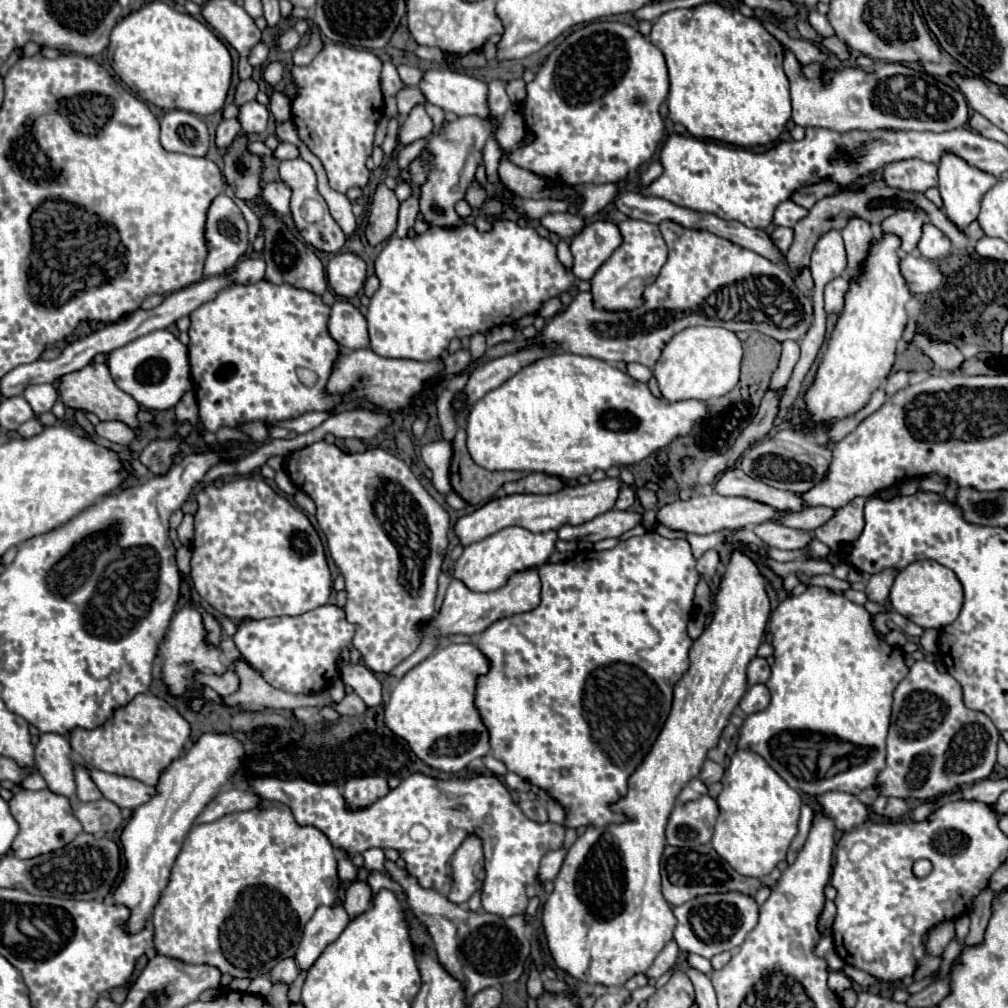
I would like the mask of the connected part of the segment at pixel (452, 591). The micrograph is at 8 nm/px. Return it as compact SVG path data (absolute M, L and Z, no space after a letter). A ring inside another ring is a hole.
M537 567L513 573L503 587L499 587L497 591L489 591L489 593L471 591L465 587L465 583L461 579L453 577L447 587L447 593L443 597L441 609L427 623L419 623L417 627L419 627L421 635L427 635L427 633L437 633L439 637L449 637L449 635L459 635L459 633L477 635L477 633L485 631L491 623L495 623L503 617L533 611L539 603L541 603L541 579L539 579Z

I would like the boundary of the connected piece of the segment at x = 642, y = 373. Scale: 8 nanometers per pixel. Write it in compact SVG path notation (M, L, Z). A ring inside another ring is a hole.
M629 363L629 365L627 365L627 371L629 371L629 375L631 375L633 379L637 379L637 381L647 383L647 381L651 379L651 369L649 369L649 367L645 367L645 365Z

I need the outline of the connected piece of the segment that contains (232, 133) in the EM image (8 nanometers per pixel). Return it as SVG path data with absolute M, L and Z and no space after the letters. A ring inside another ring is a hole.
M229 119L229 121L221 121L217 127L217 135L215 135L215 147L217 149L225 149L241 131L241 125L237 119Z

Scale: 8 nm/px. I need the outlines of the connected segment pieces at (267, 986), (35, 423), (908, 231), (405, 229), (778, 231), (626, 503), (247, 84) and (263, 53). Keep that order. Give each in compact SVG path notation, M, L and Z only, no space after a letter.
M259 976L254 978L248 986L247 992L266 996L272 988L270 979Z
M29 419L23 425L19 425L19 429L17 429L17 433L21 437L33 437L33 435L39 435L41 431L43 431L43 425L39 423L39 419Z
M921 209L899 211L881 223L881 231L883 231L883 235L889 235L889 233L897 235L903 243L903 247L901 247L903 253L911 253L919 243L925 221L927 221L927 215Z
M415 187L413 193L411 193L411 197L407 201L403 201L401 207L399 207L399 223L397 223L395 235L401 237L401 239L407 237L407 233L413 229L413 223L415 223L417 213L419 213L417 201L419 201L419 189Z
M775 227L771 239L775 241L775 245L777 245L783 253L787 253L787 249L789 249L791 243L793 243L793 229L789 229L789 227Z
M623 485L623 487L619 489L619 497L617 497L615 507L621 509L621 511L625 511L625 509L629 509L633 503L635 503L635 493L633 493L633 489L627 487L627 485Z
M247 79L247 81L241 81L237 85L237 91L235 91L235 105L243 105L243 103L249 103L255 99L259 87L253 79Z
M259 43L259 45L255 45L255 47L251 49L247 61L249 61L253 67L257 67L257 65L263 65L263 63L267 61L267 55L269 55L269 47L267 47L265 43Z

